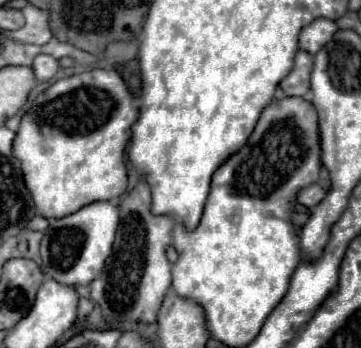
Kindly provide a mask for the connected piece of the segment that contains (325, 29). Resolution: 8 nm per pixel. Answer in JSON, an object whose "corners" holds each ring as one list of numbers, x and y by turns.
{"corners":[[317,18,309,26,305,26,299,34,299,48,307,50,309,54,317,54,337,32,337,24,327,18]]}

